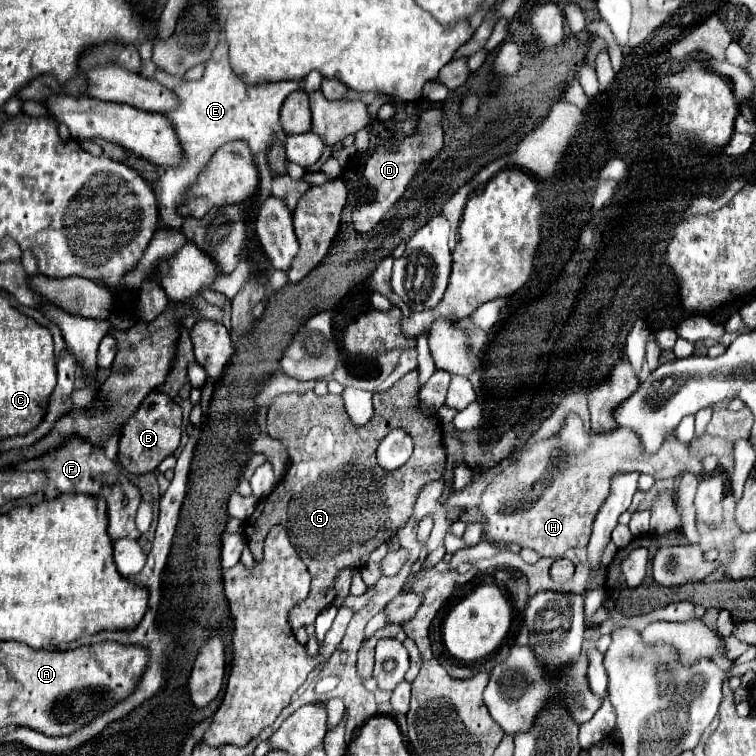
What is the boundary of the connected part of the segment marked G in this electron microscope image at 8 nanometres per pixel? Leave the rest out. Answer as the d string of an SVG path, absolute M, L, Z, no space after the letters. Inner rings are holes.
M416 370L408 372L404 378L400 378L400 380L398 380L392 388L388 388L386 392L374 394L374 416L372 416L372 420L370 420L368 424L364 424L364 426L356 426L356 424L350 422L350 416L348 416L348 412L346 412L346 408L344 408L342 396L334 396L334 394L316 396L314 392L306 392L306 394L284 394L284 396L278 396L278 398L270 404L270 408L268 408L268 428L266 428L266 430L268 430L268 434L270 434L272 438L278 438L278 440L286 442L288 454L290 454L290 468L288 468L286 476L278 482L278 486L274 488L274 492L272 492L268 498L264 498L264 500L258 502L254 514L246 520L246 530L244 530L244 532L246 532L248 540L250 540L250 550L252 550L252 554L254 554L256 560L262 558L264 538L266 538L270 526L274 526L274 524L284 524L290 536L306 536L306 554L310 554L310 570L314 570L314 580L312 580L312 588L310 588L310 594L308 594L306 602L300 602L300 604L290 612L290 626L292 626L292 630L296 632L300 626L310 626L310 624L316 620L316 616L318 616L324 608L328 608L328 606L334 602L334 598L336 598L336 594L334 594L334 578L336 578L338 570L344 570L344 568L362 568L362 566L368 562L368 556L370 556L380 544L388 542L400 528L404 528L404 526L408 524L408 520L410 520L410 516L412 516L414 502L416 502L420 490L422 490L428 482L442 480L446 452L444 452L444 446L442 446L442 426L440 426L440 420L436 420L434 414L430 416L430 414L424 414L424 412L420 410L420 402L418 402L418 372L416 372ZM392 428L402 428L402 430L406 430L406 432L412 436L412 440L414 440L414 454L410 456L410 460L408 460L404 466L400 466L400 468L396 468L396 470L390 472L390 470L382 470L382 468L374 462L374 458L376 458L376 446L380 444L380 440L382 440Z

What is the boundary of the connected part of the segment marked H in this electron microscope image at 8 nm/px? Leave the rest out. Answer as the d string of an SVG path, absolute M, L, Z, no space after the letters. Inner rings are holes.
M572 414L572 416L568 416L564 430L556 438L534 444L532 450L520 454L518 462L512 462L510 466L506 466L504 472L492 480L492 484L488 486L488 490L482 496L482 504L480 504L480 510L486 516L484 534L488 534L490 538L496 538L496 540L516 542L522 548L532 548L540 556L560 556L568 548L582 548L588 544L588 538L592 534L592 522L608 496L612 474L616 474L620 470L622 472L638 470L638 472L646 472L646 474L652 474L654 478L658 478L659 489L651 489L647 492L648 499L644 499L638 507L638 510L649 510L657 495L663 491L669 490L675 493L674 484L677 476L684 472L698 474L698 462L700 462L700 458L692 452L692 444L680 442L676 438L676 430L672 430L672 434L668 434L668 438L664 438L660 450L656 450L652 454L644 454L644 450L640 450L640 438L636 438L636 434L632 430L618 428L610 434L592 436L588 430L584 430L580 418Z

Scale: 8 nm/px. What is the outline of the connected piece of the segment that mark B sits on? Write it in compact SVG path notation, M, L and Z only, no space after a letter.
M152 390L144 402L140 402L134 416L122 426L118 440L118 460L120 464L134 476L142 476L154 472L158 464L172 456L180 444L182 436L182 408L164 392Z

